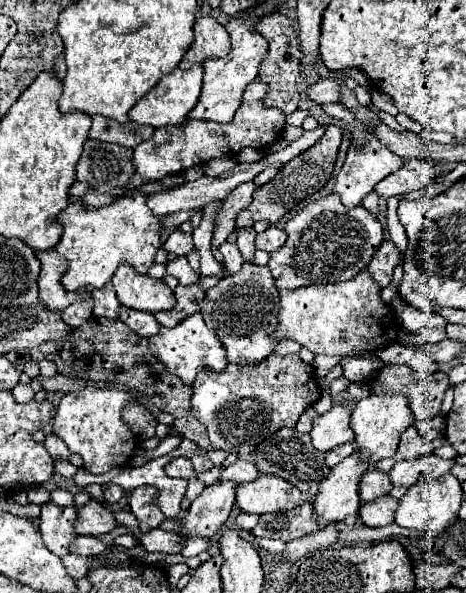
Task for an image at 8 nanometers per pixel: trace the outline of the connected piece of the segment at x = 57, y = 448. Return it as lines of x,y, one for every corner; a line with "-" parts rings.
54,433
46,435
44,439
44,447
48,449
48,453
54,457
54,459
66,459
70,455
66,443
62,443
62,439
58,439

